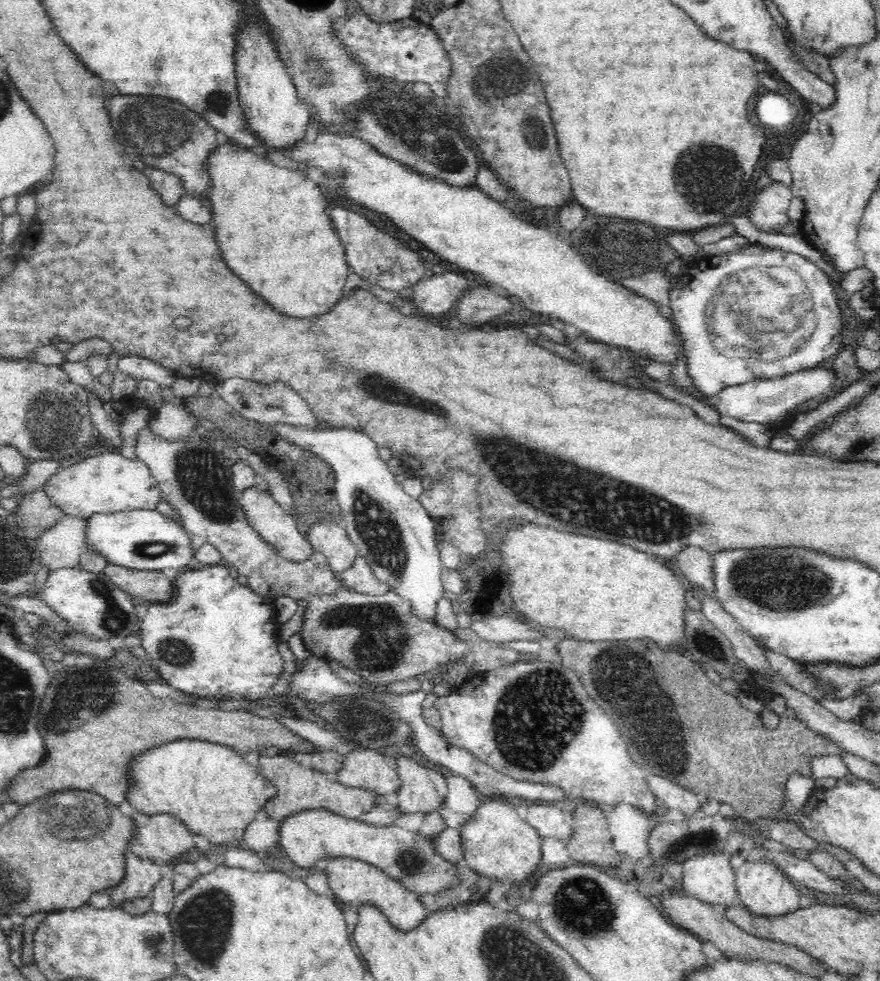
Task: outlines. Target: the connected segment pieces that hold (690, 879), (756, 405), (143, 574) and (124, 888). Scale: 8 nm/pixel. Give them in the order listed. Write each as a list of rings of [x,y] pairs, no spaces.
[[[704,852],[698,856],[685,859],[683,867],[683,883],[679,890],[693,896],[702,902],[714,906],[720,905],[730,908],[738,901],[737,888],[735,885],[735,872],[730,865],[730,856],[725,852]]]
[[[829,362],[828,365],[821,365],[816,368],[804,368],[804,370],[800,370],[798,372],[794,372],[794,374],[788,374],[788,376],[782,376],[780,378],[772,378],[770,380],[754,380],[747,382],[746,384],[739,384],[736,386],[727,386],[726,388],[723,388],[718,394],[715,394],[713,397],[711,397],[711,402],[713,402],[713,406],[717,409],[717,412],[719,414],[723,414],[724,416],[729,416],[730,418],[735,418],[736,420],[741,420],[742,422],[758,422],[760,424],[766,424],[772,428],[776,428],[776,425],[782,425],[782,431],[784,431],[784,423],[786,419],[786,414],[788,413],[796,413],[796,409],[800,404],[805,402],[806,400],[810,400],[811,398],[814,398],[815,396],[818,396],[820,394],[826,394],[827,399],[823,402],[821,402],[818,406],[820,406],[822,403],[825,403],[826,401],[829,401],[830,399],[834,398],[839,392],[835,390],[835,386],[833,386],[833,382],[835,381],[835,372],[833,371],[833,368],[831,368],[831,363]]]
[[[108,563],[105,566],[104,573],[111,578],[111,581],[117,587],[120,587],[133,597],[137,596],[138,598],[142,598],[142,600],[148,603],[168,602],[168,600],[172,600],[172,596],[174,596],[174,581],[166,578],[162,571],[134,570]]]
[[[132,851],[126,852],[124,878],[110,890],[111,905],[120,907],[120,904],[128,900],[150,896],[160,878],[162,873],[159,864],[154,864],[147,858],[140,858]]]

